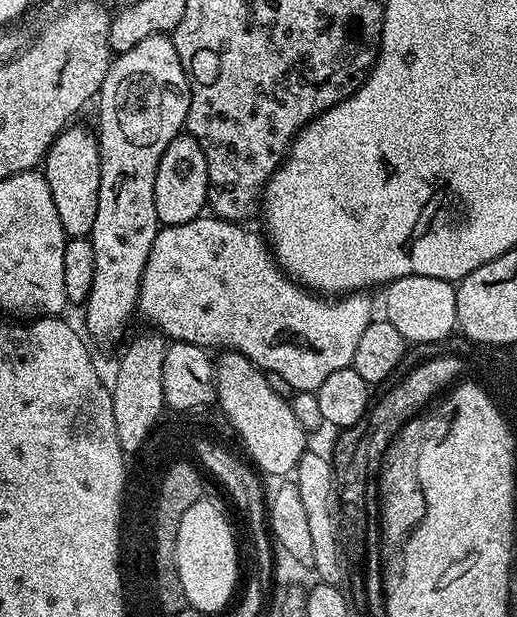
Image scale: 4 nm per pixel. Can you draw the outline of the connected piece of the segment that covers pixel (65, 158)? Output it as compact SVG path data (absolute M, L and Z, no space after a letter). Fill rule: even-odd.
M73 123L63 129L49 147L42 162L42 172L50 187L50 195L54 195L54 207L58 211L58 219L62 219L62 227L69 238L88 237L94 227L94 215L98 215L98 183L100 182L100 142L97 134L83 129L80 123Z

